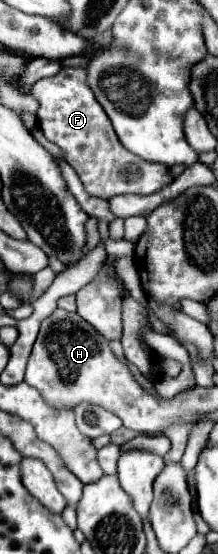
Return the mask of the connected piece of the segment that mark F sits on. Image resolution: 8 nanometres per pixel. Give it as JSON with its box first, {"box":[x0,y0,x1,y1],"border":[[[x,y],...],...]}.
{"box":[32,68,172,198],"border":[[[62,68],[58,76],[42,78],[32,86],[32,96],[40,102],[38,126],[42,128],[44,136],[62,148],[66,162],[76,170],[86,192],[92,196],[112,198],[124,192],[152,194],[160,190],[172,180],[168,168],[146,162],[118,144],[112,124],[94,98],[86,76],[88,74],[84,68]]]}

